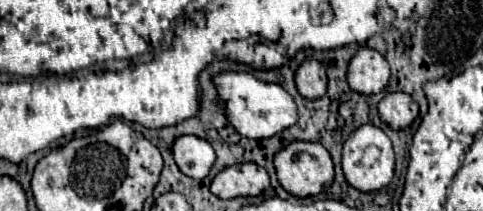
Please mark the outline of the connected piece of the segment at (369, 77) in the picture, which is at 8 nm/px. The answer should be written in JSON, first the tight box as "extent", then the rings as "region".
{"extent":[347,48,389,94],"region":[[[359,48],[347,66],[347,84],[359,94],[379,94],[389,80],[389,64],[371,48]]]}

